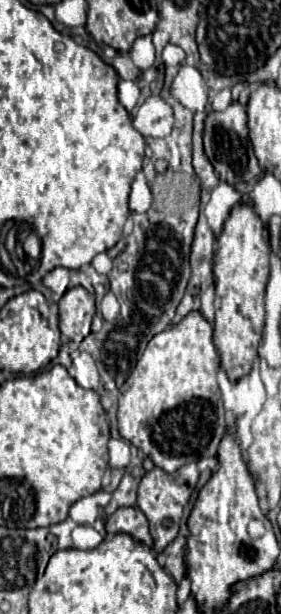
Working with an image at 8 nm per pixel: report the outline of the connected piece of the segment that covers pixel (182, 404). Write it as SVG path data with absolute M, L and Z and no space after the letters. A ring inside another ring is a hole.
M192 311L178 325L150 339L134 371L120 387L120 435L166 473L202 457L216 457L218 443L226 433L224 405L216 381L218 363L212 325L200 311Z

